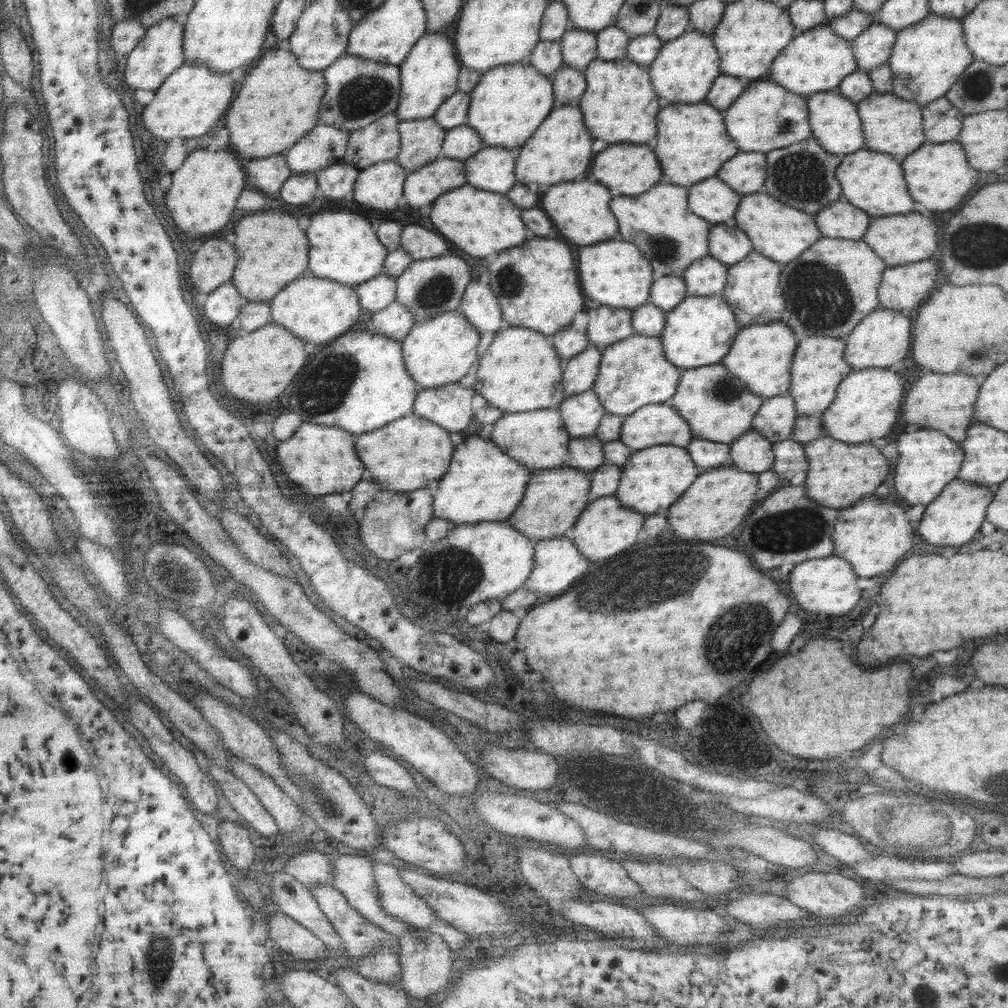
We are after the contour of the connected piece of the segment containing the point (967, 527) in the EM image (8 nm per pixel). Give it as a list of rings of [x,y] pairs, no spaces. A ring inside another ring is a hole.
[[[958,478],[949,482],[940,492],[940,496],[925,508],[918,534],[934,546],[962,546],[970,542],[980,526],[984,524],[988,504],[992,502],[994,494],[988,488],[980,485],[966,484]]]

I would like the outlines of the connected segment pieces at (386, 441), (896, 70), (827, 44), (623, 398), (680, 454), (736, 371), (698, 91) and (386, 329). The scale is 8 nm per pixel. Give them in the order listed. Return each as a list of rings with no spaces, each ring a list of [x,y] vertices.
[[[412,412],[379,430],[356,435],[355,449],[365,470],[371,472],[373,481],[376,481],[380,488],[410,492],[433,480],[439,480],[446,474],[455,450],[450,435],[448,430]]]
[[[926,16],[926,19],[898,31],[888,65],[893,72],[891,93],[924,107],[944,97],[956,79],[975,58],[967,47],[962,20],[944,16]]]
[[[824,23],[810,30],[797,32],[787,48],[783,48],[776,56],[769,70],[770,80],[776,84],[794,94],[810,97],[830,90],[834,92],[842,80],[857,72],[858,68],[851,41],[838,36],[830,25]]]
[[[636,333],[603,350],[598,376],[591,390],[601,400],[608,415],[624,419],[642,406],[662,404],[674,396],[683,370],[672,366],[664,354],[660,337]]]
[[[658,445],[633,451],[631,458],[622,467],[621,479],[613,496],[626,508],[638,514],[654,514],[672,506],[698,478],[700,470],[690,458],[690,453],[678,445]]]
[[[782,320],[750,325],[738,331],[728,355],[720,364],[728,369],[731,375],[739,378],[744,386],[765,399],[786,395],[789,392],[792,359],[798,343],[795,332]]]
[[[691,30],[665,41],[649,66],[650,80],[662,107],[703,102],[712,83],[721,75],[720,55],[713,40],[709,35]]]
[[[392,302],[372,314],[370,329],[375,333],[401,341],[415,325],[414,315],[409,308],[399,302]]]

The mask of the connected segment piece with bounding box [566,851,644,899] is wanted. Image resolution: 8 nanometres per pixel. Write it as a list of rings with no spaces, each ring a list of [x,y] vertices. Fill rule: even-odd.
[[[600,852],[566,854],[573,873],[581,886],[604,894],[608,898],[636,898],[644,896],[637,882],[634,882],[620,864]]]

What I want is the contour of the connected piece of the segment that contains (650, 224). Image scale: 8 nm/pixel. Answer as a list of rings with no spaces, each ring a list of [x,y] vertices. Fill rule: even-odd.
[[[659,182],[648,192],[638,196],[618,196],[610,202],[622,238],[640,248],[653,268],[653,280],[663,276],[679,276],[697,260],[709,254],[711,224],[696,216],[688,208],[688,189],[675,184]],[[660,184],[660,186],[658,186]]]

